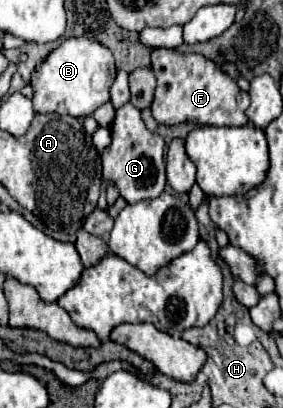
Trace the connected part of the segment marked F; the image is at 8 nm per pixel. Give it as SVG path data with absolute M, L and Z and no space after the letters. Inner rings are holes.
M156 48L152 52L152 70L156 74L156 92L152 102L152 114L160 124L178 124L178 122L196 122L196 124L210 124L210 126L246 126L250 120L246 118L246 108L250 100L246 100L246 92L238 88L238 84L212 60L206 60L200 54L180 54L166 48Z

